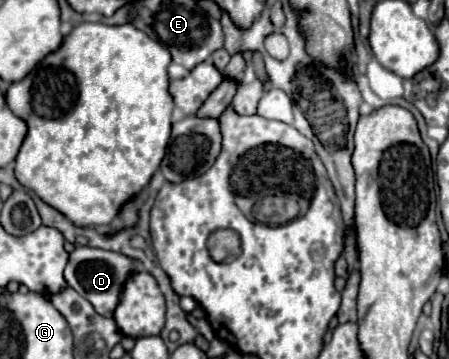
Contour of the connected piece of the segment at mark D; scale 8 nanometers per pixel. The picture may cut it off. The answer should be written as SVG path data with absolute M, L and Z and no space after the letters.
M80 246L70 254L68 266L64 270L64 278L68 282L70 288L74 288L80 296L84 296L98 314L112 318L114 310L120 302L122 290L126 280L138 272L140 262L136 258L124 256L120 252L112 252L112 250L102 250L102 248L90 248L90 246Z

